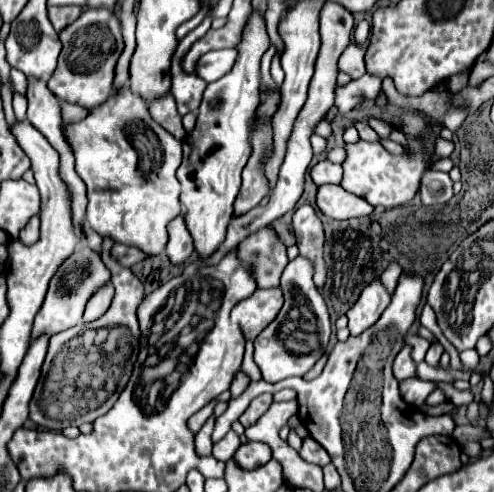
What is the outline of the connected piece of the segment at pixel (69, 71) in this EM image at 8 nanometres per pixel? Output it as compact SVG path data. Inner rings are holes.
M86 9L74 23L60 31L62 51L58 67L48 81L48 89L66 103L80 107L96 107L112 95L116 61L124 51L120 19L108 9Z

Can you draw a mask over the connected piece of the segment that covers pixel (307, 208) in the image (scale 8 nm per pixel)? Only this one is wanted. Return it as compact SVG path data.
M308 204L296 207L292 223L294 223L296 245L300 249L300 255L312 261L312 265L314 265L314 283L316 283L316 287L322 287L324 277L326 277L324 259L322 259L322 245L324 245L322 223L320 223L314 208Z

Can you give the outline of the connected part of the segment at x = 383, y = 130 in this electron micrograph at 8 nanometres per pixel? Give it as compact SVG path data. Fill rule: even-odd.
M372 119L372 121L370 121L370 127L372 127L382 139L388 139L388 133L390 133L392 129L396 129L390 121L382 121L382 119Z

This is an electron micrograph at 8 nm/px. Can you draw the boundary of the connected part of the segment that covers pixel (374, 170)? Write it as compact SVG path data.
M366 141L346 143L344 151L346 151L346 157L342 161L344 177L342 177L340 185L346 191L366 199L370 205L384 205L386 209L408 203L420 187L422 173L434 161L434 157L430 157L430 161L426 161L422 155L416 155L416 157L390 155L378 141L376 143L366 143Z

